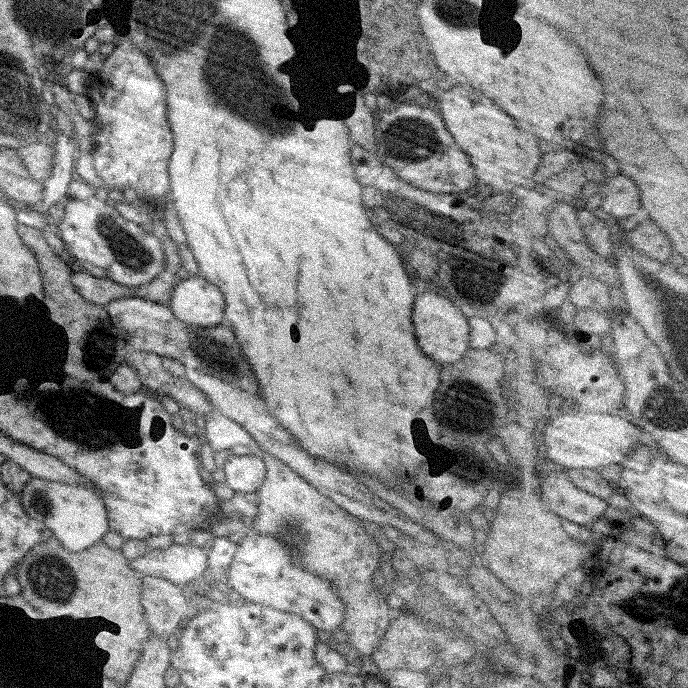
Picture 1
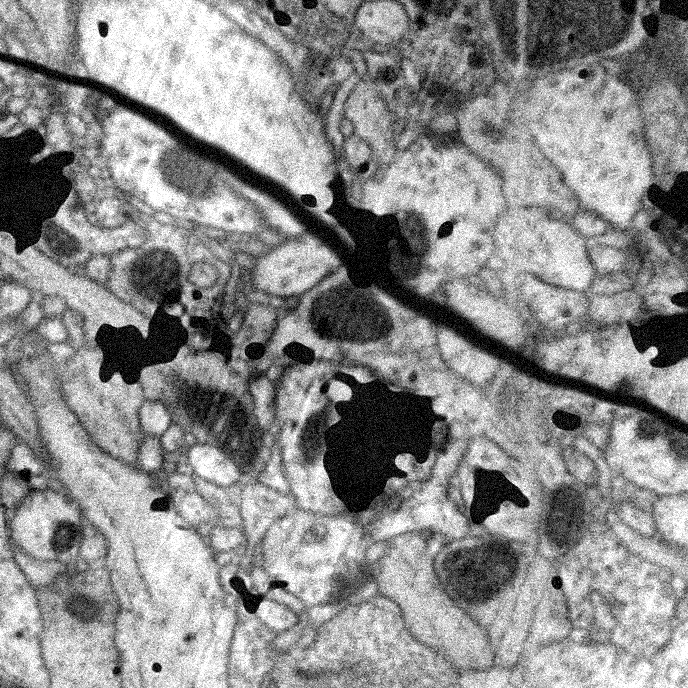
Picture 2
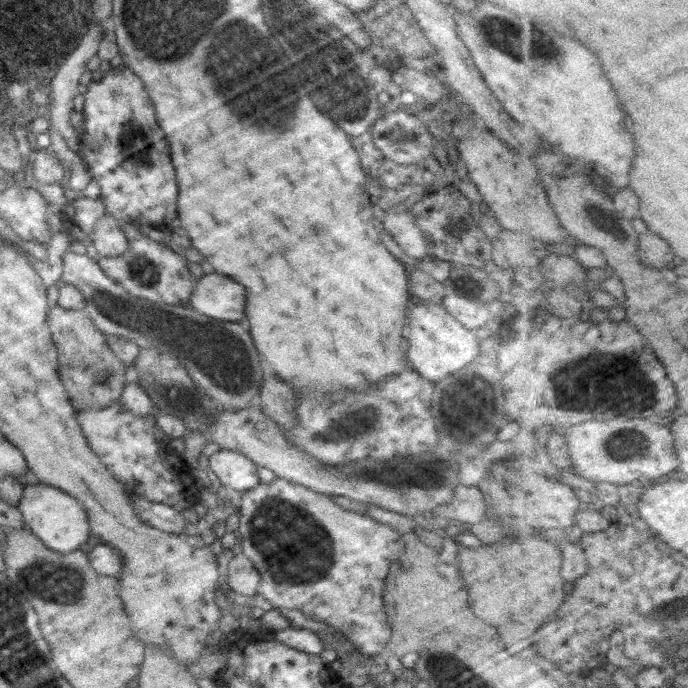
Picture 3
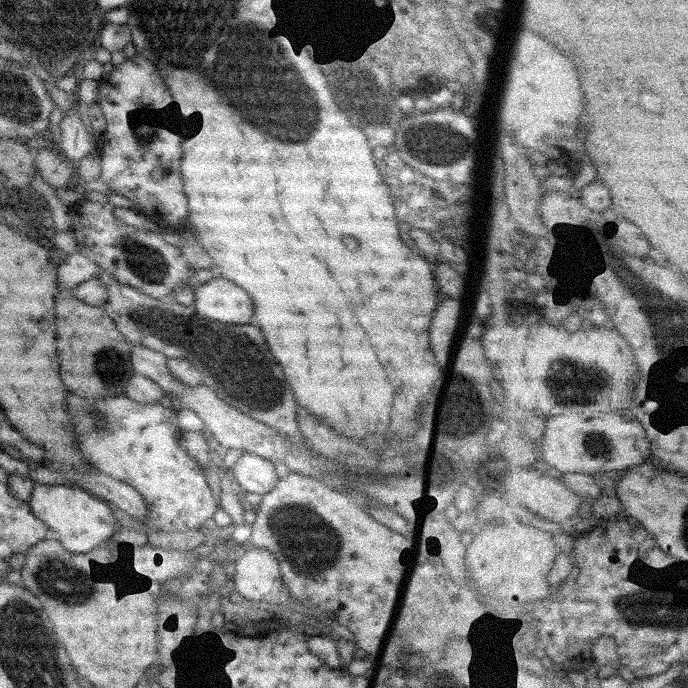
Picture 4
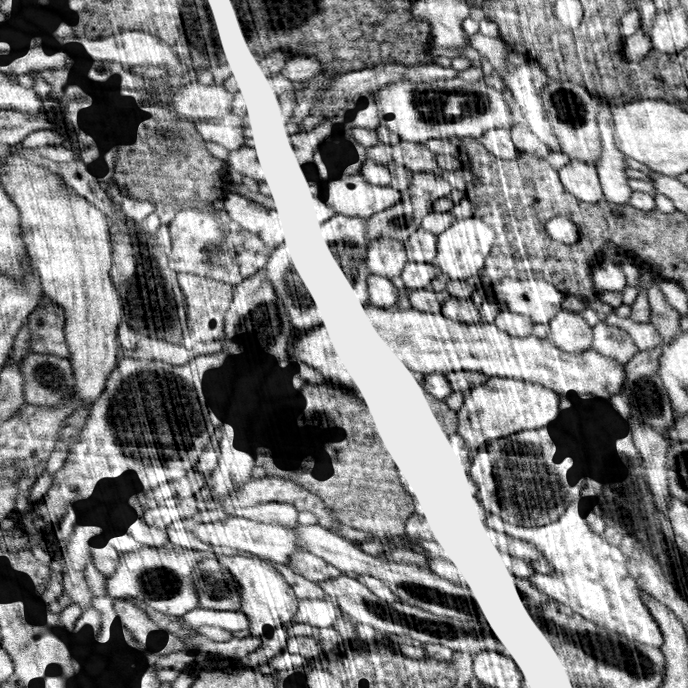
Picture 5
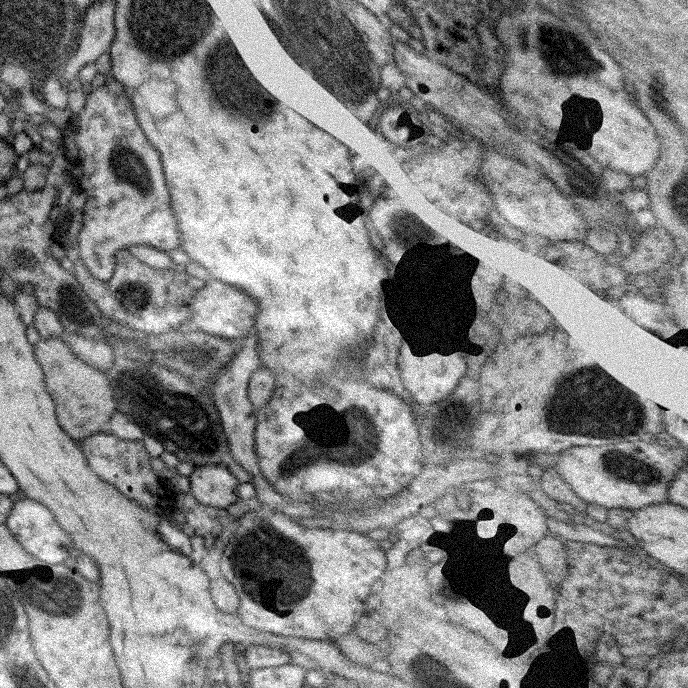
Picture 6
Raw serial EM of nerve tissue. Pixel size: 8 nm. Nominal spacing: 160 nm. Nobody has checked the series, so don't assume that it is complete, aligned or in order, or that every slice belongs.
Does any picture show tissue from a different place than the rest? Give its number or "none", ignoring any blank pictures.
5

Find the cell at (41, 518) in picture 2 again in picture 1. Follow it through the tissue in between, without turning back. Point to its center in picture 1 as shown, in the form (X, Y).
(77, 518)

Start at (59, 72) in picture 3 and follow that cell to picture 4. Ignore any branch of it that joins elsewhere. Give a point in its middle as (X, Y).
(75, 143)

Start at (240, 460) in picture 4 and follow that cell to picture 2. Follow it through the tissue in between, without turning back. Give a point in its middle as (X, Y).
(206, 462)

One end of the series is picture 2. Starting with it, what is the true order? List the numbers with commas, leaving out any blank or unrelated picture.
2, 6, 3, 4, 1

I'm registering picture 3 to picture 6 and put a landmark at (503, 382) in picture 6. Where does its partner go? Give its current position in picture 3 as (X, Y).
(520, 362)

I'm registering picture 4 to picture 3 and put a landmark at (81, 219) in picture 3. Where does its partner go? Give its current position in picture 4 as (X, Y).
(90, 221)

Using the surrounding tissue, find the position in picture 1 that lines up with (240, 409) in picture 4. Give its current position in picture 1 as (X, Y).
(220, 405)

